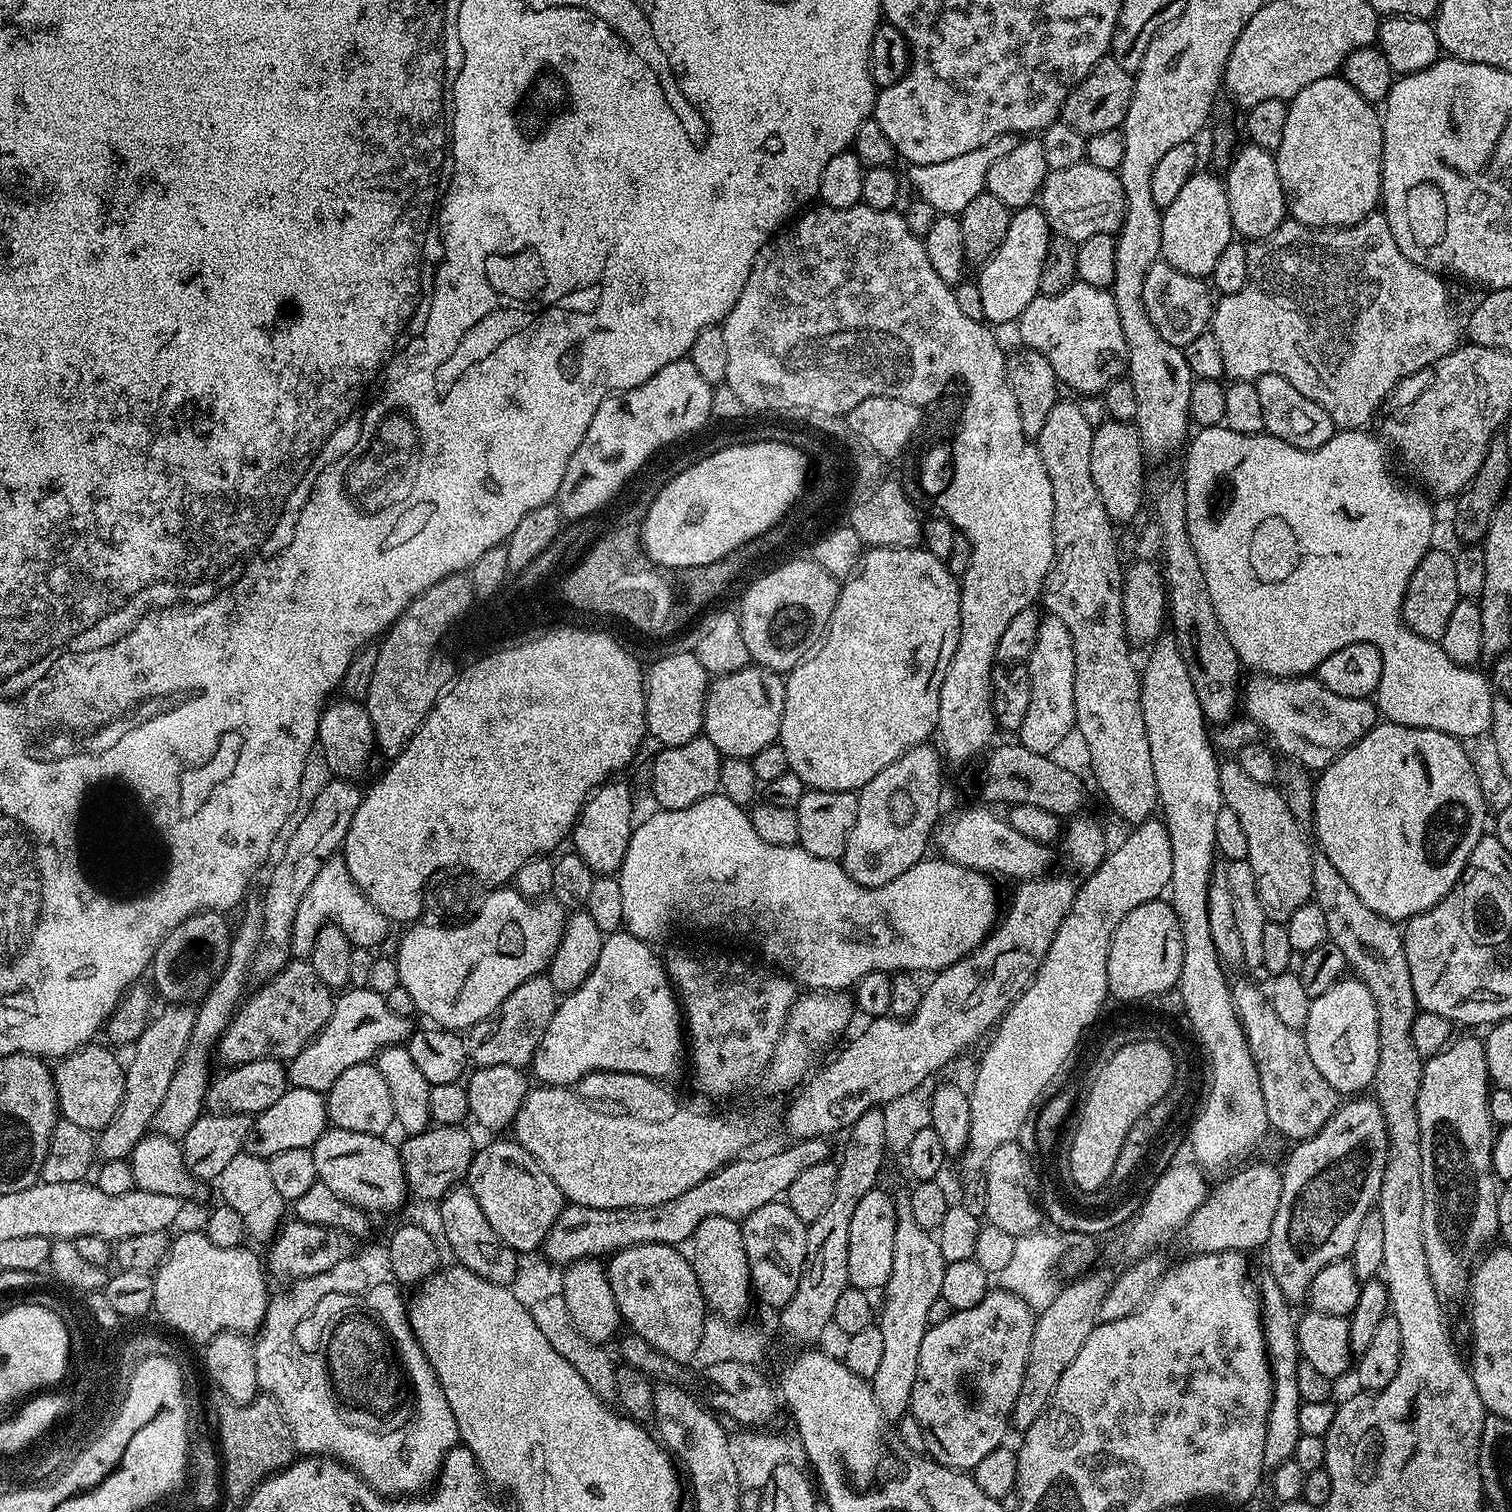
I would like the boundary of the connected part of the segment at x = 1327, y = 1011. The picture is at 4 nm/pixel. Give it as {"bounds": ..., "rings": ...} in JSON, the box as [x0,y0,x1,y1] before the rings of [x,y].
{"bounds":[1302,978,1378,1094],"rings":[[[1355,978],[1339,980],[1326,994],[1315,997],[1310,1006],[1310,1018],[1306,1018],[1306,1026],[1302,1030],[1306,1050],[1310,1050],[1310,1058],[1314,1066],[1318,1066],[1318,1074],[1334,1086],[1341,1094],[1360,1094],[1364,1087],[1371,1085],[1376,1079],[1378,1070],[1378,1014],[1376,1003],[1365,984]]]}

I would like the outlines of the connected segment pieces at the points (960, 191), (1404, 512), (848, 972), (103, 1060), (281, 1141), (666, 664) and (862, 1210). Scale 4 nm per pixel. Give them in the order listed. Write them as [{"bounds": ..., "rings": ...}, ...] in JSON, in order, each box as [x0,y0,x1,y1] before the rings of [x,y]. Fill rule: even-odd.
[{"bounds":[907,132,1021,216],"rings":[[[1015,132],[1002,134],[994,138],[994,142],[986,142],[978,150],[970,150],[970,154],[962,154],[959,158],[949,158],[946,162],[930,162],[929,164],[913,164],[907,170],[908,180],[912,183],[912,188],[916,191],[915,195],[921,200],[930,202],[934,206],[937,214],[946,216],[959,216],[982,194],[986,189],[986,170],[998,162],[998,158],[1003,158],[1009,150],[1014,150],[1018,146],[1021,137]]]},{"bounds":[1183,426,1492,738],"rings":[[[1223,426],[1201,428],[1191,437],[1187,452],[1188,476],[1185,475],[1183,481],[1184,493],[1188,499],[1190,546],[1194,546],[1194,554],[1198,554],[1198,566],[1202,566],[1202,574],[1206,577],[1206,590],[1210,590],[1210,602],[1214,602],[1214,614],[1218,614],[1218,622],[1222,622],[1222,630],[1226,630],[1226,638],[1230,638],[1230,646],[1234,646],[1245,669],[1252,668],[1248,670],[1265,676],[1307,676],[1315,673],[1316,667],[1326,658],[1330,658],[1334,650],[1342,650],[1342,646],[1372,644],[1378,650],[1378,654],[1382,654],[1382,678],[1379,688],[1374,693],[1374,703],[1385,721],[1411,728],[1438,730],[1457,738],[1480,736],[1483,732],[1485,735],[1491,729],[1492,686],[1489,677],[1485,673],[1483,676],[1482,673],[1476,672],[1480,670],[1475,667],[1455,664],[1437,641],[1422,638],[1404,625],[1404,615],[1400,611],[1404,595],[1410,586],[1410,574],[1414,574],[1418,562],[1422,562],[1422,558],[1434,544],[1432,531],[1436,528],[1436,520],[1432,517],[1433,501],[1423,491],[1415,492],[1414,489],[1399,484],[1392,477],[1383,446],[1368,433],[1368,430],[1340,430],[1322,446],[1295,448],[1282,442],[1277,436],[1238,434]],[[1224,472],[1228,472],[1228,476],[1236,480],[1236,500],[1232,500],[1228,516],[1212,520],[1212,500],[1208,500],[1208,496],[1212,496],[1212,484],[1216,484],[1216,476],[1224,476]]]},{"bounds":[618,794,998,994],"rings":[[[719,794],[715,796],[707,796],[702,798],[698,802],[694,802],[694,806],[689,808],[683,808],[682,810],[656,810],[653,816],[648,816],[644,821],[637,823],[632,829],[632,837],[630,838],[630,846],[626,846],[626,858],[622,862],[620,871],[618,873],[618,879],[622,886],[622,918],[624,919],[624,928],[630,935],[637,936],[639,940],[646,940],[649,942],[657,942],[663,936],[668,936],[672,932],[672,928],[676,928],[681,924],[684,928],[697,928],[700,932],[725,932],[728,936],[736,936],[739,932],[745,932],[750,939],[756,943],[756,948],[765,956],[769,965],[775,966],[783,975],[791,978],[797,985],[803,986],[808,990],[823,990],[828,994],[836,994],[841,990],[851,989],[859,980],[866,974],[871,972],[887,972],[889,974],[921,974],[920,972],[928,972],[927,974],[935,974],[942,971],[944,968],[948,968],[954,962],[958,962],[964,956],[969,956],[974,949],[983,944],[984,940],[988,936],[988,933],[996,927],[998,923],[998,908],[996,912],[996,888],[991,884],[989,877],[982,872],[975,872],[972,868],[963,868],[960,864],[953,864],[951,860],[943,858],[935,858],[936,860],[930,860],[931,858],[923,858],[917,861],[916,864],[910,866],[905,873],[899,874],[893,881],[886,883],[886,885],[878,886],[877,888],[867,888],[866,886],[859,885],[854,881],[846,872],[843,865],[835,860],[827,860],[826,858],[814,858],[814,854],[810,854],[799,846],[770,846],[770,842],[762,842],[762,837],[758,835],[758,830],[754,830],[754,822],[751,815],[745,809],[738,807],[734,802],[730,802],[730,798],[721,796]]]},{"bounds":[54,1042,125,1130],"rings":[[[100,1042],[86,1044],[77,1052],[63,1057],[57,1063],[60,1065],[55,1065],[54,1068],[59,1115],[89,1130],[105,1128],[122,1102],[125,1065],[119,1064],[111,1052],[113,1049],[108,1048],[103,1048]]]},{"bounds":[244,1087,329,1156],"rings":[[[289,1087],[287,1092],[266,1110],[255,1113],[250,1134],[246,1134],[244,1151],[263,1156],[282,1154],[282,1150],[311,1148],[329,1127],[326,1096],[323,1092]]]},{"bounds":[644,651,710,748],"rings":[[[695,651],[661,655],[646,672],[644,701],[646,702],[647,735],[665,748],[682,746],[704,730],[704,703],[708,697],[710,674],[698,662]]]},{"bounds":[849,1186,896,1290],"rings":[[[877,1186],[870,1189],[855,1207],[849,1228],[849,1278],[851,1287],[865,1290],[883,1289],[890,1278],[890,1266],[894,1266],[894,1226],[896,1225],[896,1201]]]}]

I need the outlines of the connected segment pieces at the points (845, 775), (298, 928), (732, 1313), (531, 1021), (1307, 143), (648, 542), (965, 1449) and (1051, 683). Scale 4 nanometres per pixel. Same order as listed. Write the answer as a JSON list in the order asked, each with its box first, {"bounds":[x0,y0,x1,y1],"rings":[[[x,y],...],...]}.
[{"bounds":[778,546,960,792],"rings":[[[923,546],[915,548],[868,548],[860,567],[843,581],[836,593],[836,605],[828,623],[828,631],[822,643],[807,658],[800,661],[784,681],[784,709],[778,743],[786,750],[788,767],[798,774],[809,789],[834,790],[835,792],[856,792],[867,786],[880,770],[890,766],[900,755],[911,747],[925,743],[936,732],[938,722],[938,698],[942,690],[942,678],[954,658],[960,633],[960,580],[950,574],[947,563],[930,554]]]},{"bounds":[292,854,390,958],"rings":[[[337,854],[327,860],[318,870],[318,878],[306,890],[306,898],[298,906],[298,914],[292,927],[292,955],[296,958],[308,958],[312,955],[314,940],[323,924],[336,924],[346,934],[346,938],[357,948],[375,949],[388,936],[390,922],[365,898],[364,892],[350,878],[343,855]]]},{"bounds":[690,1218,752,1322],"rings":[[[706,1218],[702,1222],[698,1222],[698,1226],[690,1237],[690,1259],[692,1261],[692,1269],[698,1278],[698,1286],[704,1295],[704,1303],[713,1313],[720,1313],[724,1319],[736,1322],[738,1318],[748,1308],[748,1296],[750,1300],[750,1289],[752,1279],[750,1278],[750,1270],[748,1269],[748,1259],[746,1258],[746,1246],[742,1246],[742,1230],[737,1221],[730,1218]]]},{"bounds":[467,974,558,1069],"rings":[[[547,974],[526,978],[526,982],[522,982],[522,986],[518,986],[518,990],[506,998],[506,1002],[499,1004],[488,1017],[467,1033],[469,1061],[482,1068],[514,1066],[523,1069],[531,1065],[536,1047],[546,1034],[546,1026],[550,1026],[550,1018],[554,1018],[557,1003],[558,993]]]},{"bounds":[1274,75,1384,228],"rings":[[[1339,75],[1327,76],[1318,82],[1310,82],[1306,90],[1302,90],[1288,104],[1288,113],[1286,114],[1286,131],[1282,133],[1282,146],[1274,153],[1276,165],[1278,166],[1278,178],[1282,182],[1284,191],[1284,202],[1286,212],[1291,219],[1299,224],[1309,224],[1312,228],[1348,228],[1351,224],[1357,224],[1358,221],[1366,219],[1369,214],[1377,211],[1378,205],[1382,200],[1382,181],[1380,175],[1384,169],[1384,126],[1382,116],[1379,111],[1354,86],[1350,86]]]},{"bounds":[638,441,810,570],"rings":[[[774,441],[732,444],[718,450],[713,456],[702,458],[666,482],[649,506],[638,528],[645,554],[664,568],[681,570],[712,563],[745,547],[781,523],[786,517],[784,515],[791,510],[792,503],[805,495],[810,480],[808,464],[810,468],[810,460],[804,449]]]},{"bounds":[910,1290,1037,1470],"rings":[[[989,1290],[978,1306],[970,1306],[970,1310],[961,1312],[953,1311],[946,1322],[938,1322],[926,1330],[922,1338],[922,1350],[918,1350],[918,1378],[914,1378],[910,1415],[918,1418],[924,1428],[927,1455],[937,1464],[970,1470],[978,1466],[978,1462],[982,1462],[990,1450],[1001,1447],[1007,1441],[1004,1439],[1012,1424],[1018,1392],[1022,1390],[1036,1318],[1037,1313],[1014,1293]]]},{"bounds":[1018,615,1076,756],"rings":[[[1045,615],[1040,621],[1040,629],[1036,635],[1034,642],[1034,650],[1032,655],[1026,661],[1026,667],[1030,674],[1030,706],[1026,709],[1026,718],[1022,718],[1022,726],[1018,733],[1018,743],[1026,746],[1026,750],[1034,750],[1034,754],[1042,754],[1043,756],[1052,756],[1055,753],[1055,748],[1067,738],[1068,735],[1073,735],[1076,727],[1076,715],[1074,714],[1074,642],[1070,638],[1070,630],[1066,630],[1066,622],[1062,622],[1056,616]]]}]

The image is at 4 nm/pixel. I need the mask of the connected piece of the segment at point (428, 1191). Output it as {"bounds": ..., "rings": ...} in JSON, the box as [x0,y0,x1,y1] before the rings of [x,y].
{"bounds":[399,1124,474,1202],"rings":[[[455,1124],[429,1126],[422,1132],[409,1135],[405,1139],[408,1141],[399,1145],[408,1191],[413,1197],[439,1202],[450,1189],[457,1187],[467,1177],[474,1147],[472,1136],[466,1129]]]}

